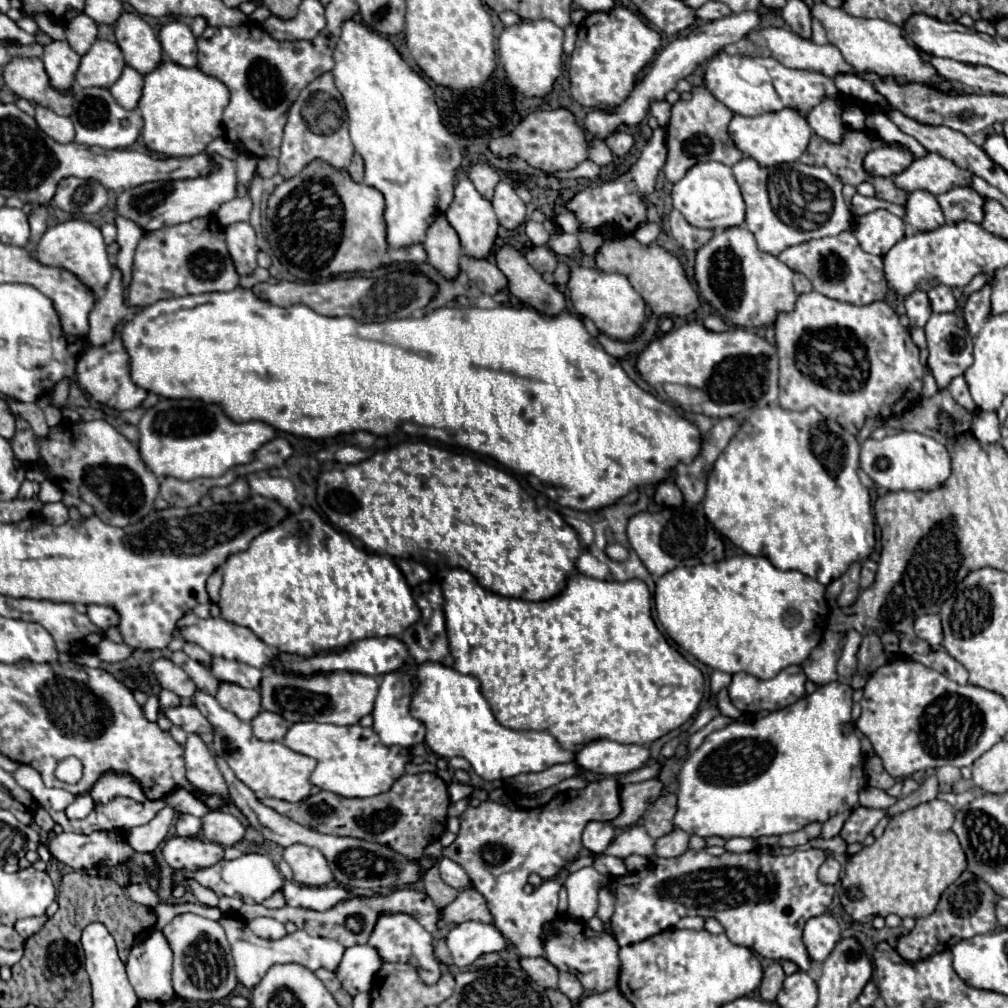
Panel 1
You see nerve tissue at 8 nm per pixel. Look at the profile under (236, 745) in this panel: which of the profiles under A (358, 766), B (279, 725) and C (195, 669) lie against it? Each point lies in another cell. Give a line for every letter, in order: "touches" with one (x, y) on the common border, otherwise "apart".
A: touches (305, 755)
B: touches (259, 738)
C: touches (205, 690)

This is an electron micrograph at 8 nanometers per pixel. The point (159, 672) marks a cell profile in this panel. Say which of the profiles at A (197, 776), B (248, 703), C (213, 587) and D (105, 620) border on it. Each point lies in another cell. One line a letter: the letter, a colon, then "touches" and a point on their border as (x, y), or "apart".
A: apart
B: apart
C: apart
D: apart

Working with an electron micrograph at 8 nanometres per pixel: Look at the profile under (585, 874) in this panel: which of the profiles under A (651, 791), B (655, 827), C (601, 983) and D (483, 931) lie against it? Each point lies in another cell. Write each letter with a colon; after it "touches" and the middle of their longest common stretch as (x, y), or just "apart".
A: apart
B: apart
C: touches (575, 919)
D: apart

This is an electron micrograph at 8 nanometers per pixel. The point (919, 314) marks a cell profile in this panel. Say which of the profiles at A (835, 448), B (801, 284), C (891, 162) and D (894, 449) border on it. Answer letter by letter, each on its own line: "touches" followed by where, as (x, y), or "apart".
A: apart
B: apart
C: apart
D: apart

